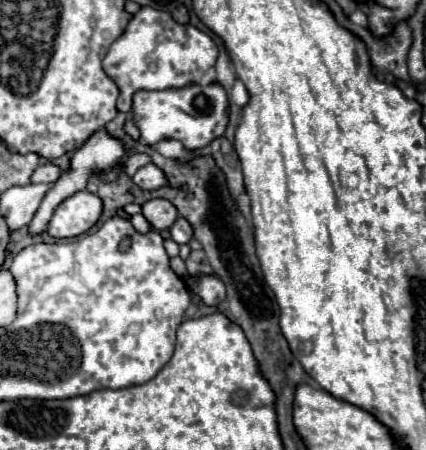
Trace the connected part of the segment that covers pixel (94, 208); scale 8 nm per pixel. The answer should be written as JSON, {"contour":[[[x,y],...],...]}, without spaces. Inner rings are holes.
{"contour":[[[81,190],[57,206],[47,226],[47,234],[53,238],[79,236],[89,228],[93,228],[99,216],[101,216],[101,198],[97,194],[91,194],[89,190]]]}

